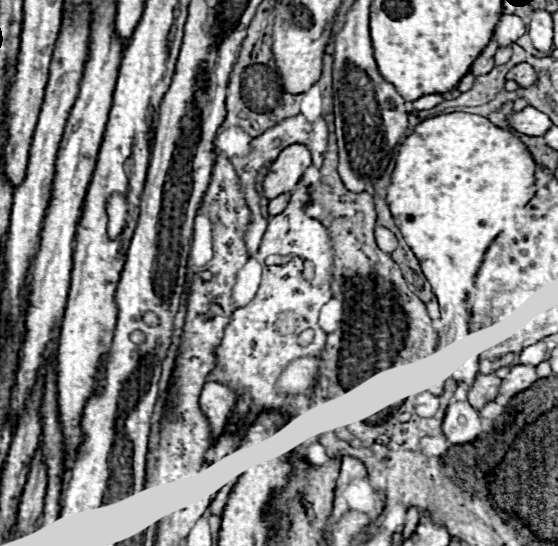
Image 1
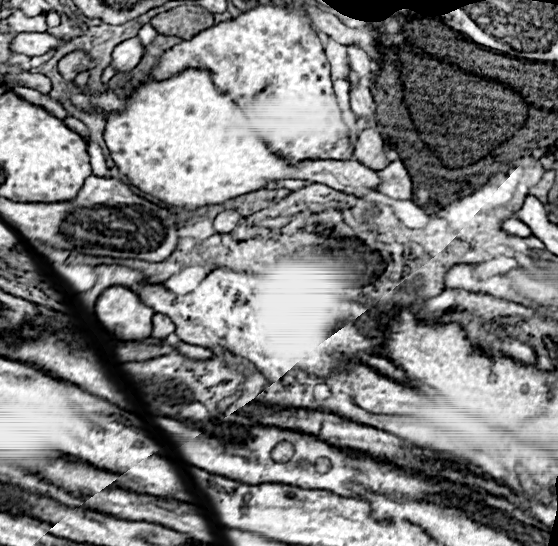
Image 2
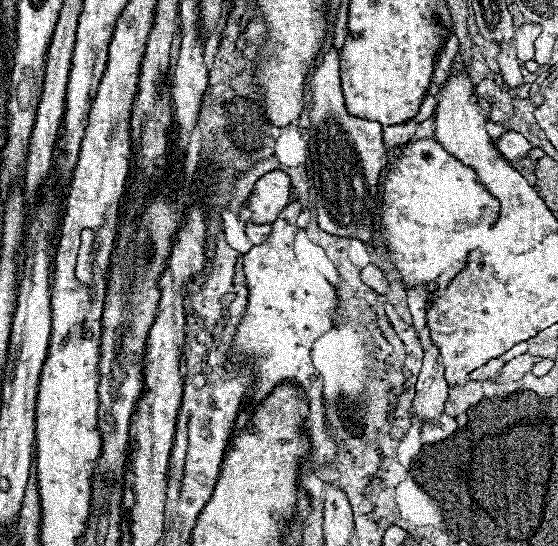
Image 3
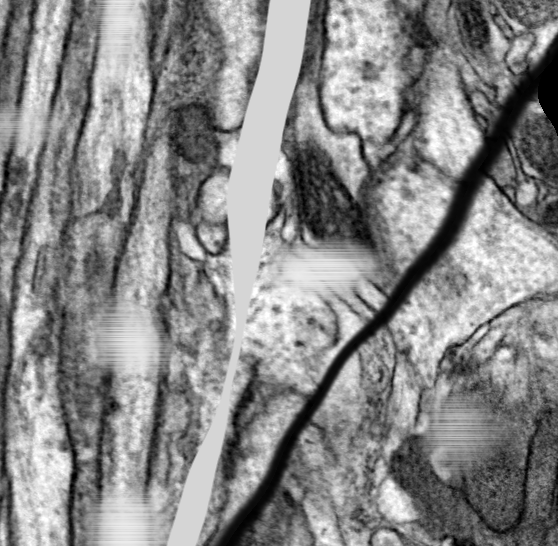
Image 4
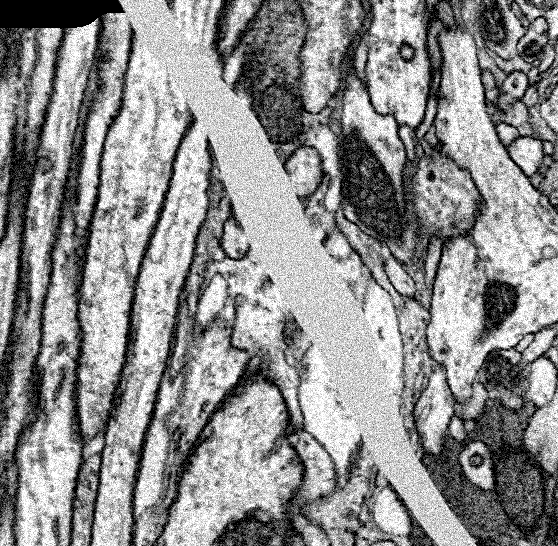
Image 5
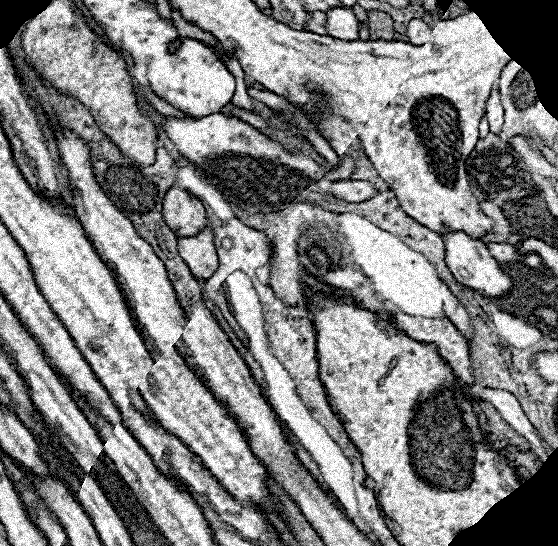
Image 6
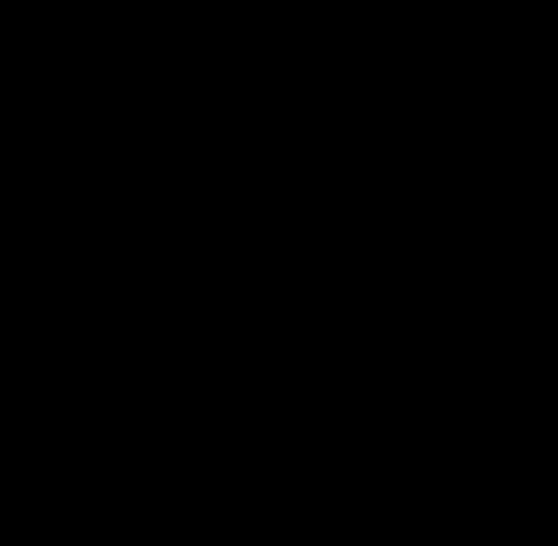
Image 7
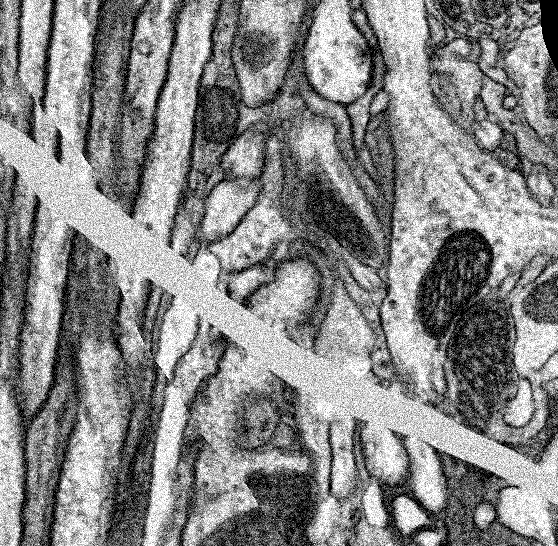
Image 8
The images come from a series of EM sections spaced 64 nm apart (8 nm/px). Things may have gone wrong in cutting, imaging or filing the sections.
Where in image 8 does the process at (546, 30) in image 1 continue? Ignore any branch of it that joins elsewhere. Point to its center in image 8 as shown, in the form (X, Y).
(457, 79)

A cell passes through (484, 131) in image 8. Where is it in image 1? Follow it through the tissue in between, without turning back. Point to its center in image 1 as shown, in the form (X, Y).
(530, 122)

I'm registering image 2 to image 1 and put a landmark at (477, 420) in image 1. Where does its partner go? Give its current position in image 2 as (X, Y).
(394, 164)

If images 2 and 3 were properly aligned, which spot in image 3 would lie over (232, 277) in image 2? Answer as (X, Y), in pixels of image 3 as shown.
(317, 292)

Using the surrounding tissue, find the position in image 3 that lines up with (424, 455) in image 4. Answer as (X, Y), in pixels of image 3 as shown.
(443, 461)

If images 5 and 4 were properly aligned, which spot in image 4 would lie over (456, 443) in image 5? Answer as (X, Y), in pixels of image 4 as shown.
(424, 444)

